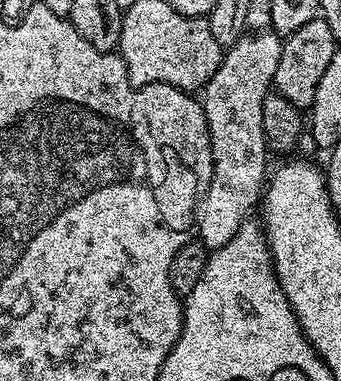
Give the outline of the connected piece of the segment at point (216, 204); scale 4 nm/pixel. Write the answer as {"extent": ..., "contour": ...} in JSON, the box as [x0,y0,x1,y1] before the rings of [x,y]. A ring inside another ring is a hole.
{"extent":[194,31,283,251],"contour":[[[251,31],[239,38],[236,45],[230,46],[223,54],[221,67],[209,79],[209,83],[201,90],[201,104],[205,111],[207,130],[211,140],[211,154],[213,155],[213,171],[211,179],[202,190],[199,204],[195,210],[194,228],[197,230],[198,240],[209,251],[225,247],[233,235],[243,226],[244,221],[252,216],[251,208],[256,208],[260,202],[261,192],[265,187],[265,178],[269,173],[267,157],[269,150],[265,131],[261,127],[261,103],[265,103],[265,95],[272,92],[277,63],[281,59],[283,38],[274,31]]]}

